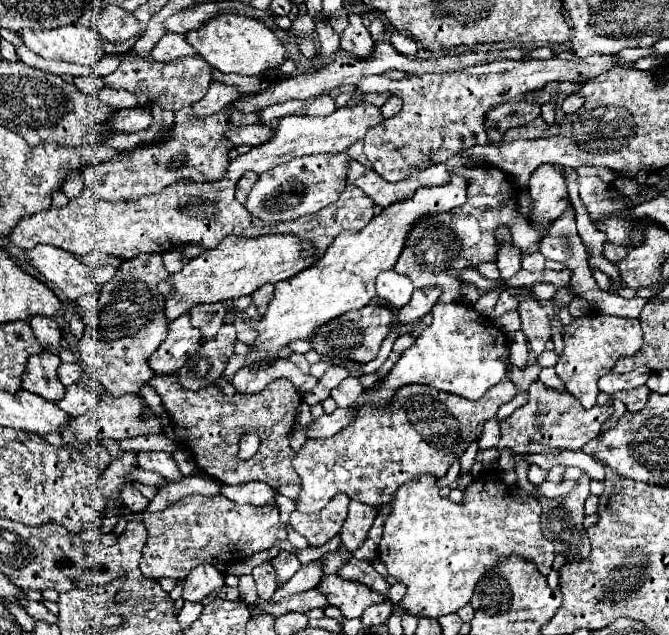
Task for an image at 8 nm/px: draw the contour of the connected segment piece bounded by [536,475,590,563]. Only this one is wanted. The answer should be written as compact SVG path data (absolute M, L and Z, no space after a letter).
M584 475L578 481L578 487L562 499L536 497L538 503L542 505L542 533L546 535L546 539L552 541L556 553L564 555L568 561L574 559L574 563L580 563L582 559L586 559L586 555L590 555L590 541L588 541L588 535L582 527L582 523L584 523L584 501L590 495L588 485L590 485L590 477Z

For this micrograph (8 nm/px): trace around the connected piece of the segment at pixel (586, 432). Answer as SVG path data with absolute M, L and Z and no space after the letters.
M536 381L528 389L528 401L522 407L518 407L508 419L504 419L500 423L502 437L500 437L500 443L496 447L498 449L510 447L514 453L524 455L528 441L534 439L538 443L548 443L548 445L554 445L554 447L564 447L564 449L578 451L578 449L582 449L582 445L586 441L590 441L596 435L600 435L600 425L612 413L614 413L612 403L594 405L590 411L586 411L578 403L578 399L574 399L574 395L548 389L540 381Z

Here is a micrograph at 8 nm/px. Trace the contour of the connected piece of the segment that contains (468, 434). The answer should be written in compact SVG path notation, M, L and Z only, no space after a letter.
M504 377L478 401L462 399L438 389L406 385L386 407L360 407L358 417L350 427L330 439L308 439L292 459L292 465L302 479L296 509L302 513L318 513L338 491L346 493L350 499L380 507L390 503L394 491L416 475L428 473L436 479L444 477L452 461L480 437L484 423L496 415L502 403L514 399L514 395L514 383Z

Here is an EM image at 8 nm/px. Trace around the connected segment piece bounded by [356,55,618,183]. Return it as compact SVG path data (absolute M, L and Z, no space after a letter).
M590 55L590 57L574 57L572 61L562 59L530 59L530 61L494 61L486 65L468 67L466 71L456 73L442 73L442 75L408 75L400 81L392 81L386 75L366 75L360 79L360 85L356 87L362 93L390 93L390 95L402 95L402 109L398 115L384 119L378 127L372 127L364 137L364 153L370 157L374 169L378 175L382 175L386 181L400 181L410 177L412 173L430 167L434 163L444 163L462 149L468 149L472 145L486 145L488 137L484 133L484 117L490 109L508 103L528 91L538 91L546 83L558 83L558 81L574 81L574 83L586 83L594 75L600 75L602 71L610 71L616 67L618 61L612 55Z

